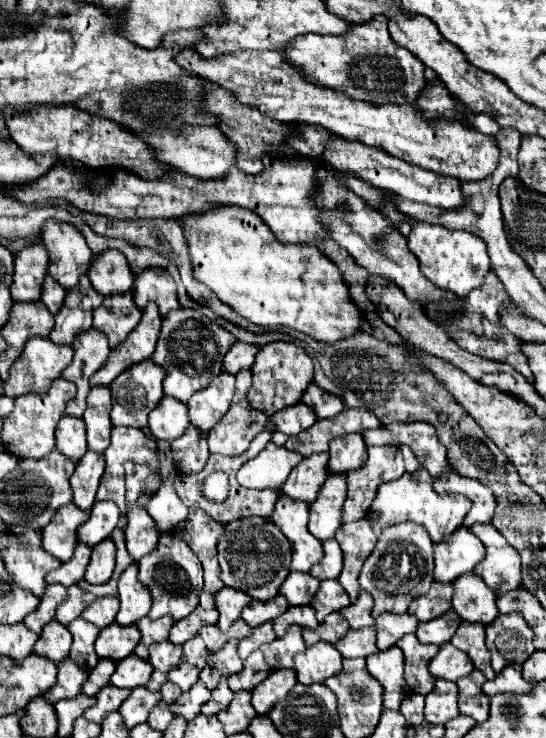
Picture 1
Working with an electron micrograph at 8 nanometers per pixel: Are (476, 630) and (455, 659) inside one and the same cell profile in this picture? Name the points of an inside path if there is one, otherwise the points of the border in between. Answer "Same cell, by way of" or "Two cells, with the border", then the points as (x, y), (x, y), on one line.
Two cells, with the border (450, 642), (453, 646), (463, 650), (463, 652), (466, 652), (471, 657), (474, 669)

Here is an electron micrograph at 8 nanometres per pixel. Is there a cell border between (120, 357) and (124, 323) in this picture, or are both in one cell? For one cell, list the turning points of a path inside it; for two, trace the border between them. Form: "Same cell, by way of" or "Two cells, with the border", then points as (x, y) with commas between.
Two cells, with the border (112, 349), (118, 348), (119, 344), (122, 344), (123, 340), (126, 340), (127, 336), (139, 325), (142, 318), (142, 309)

